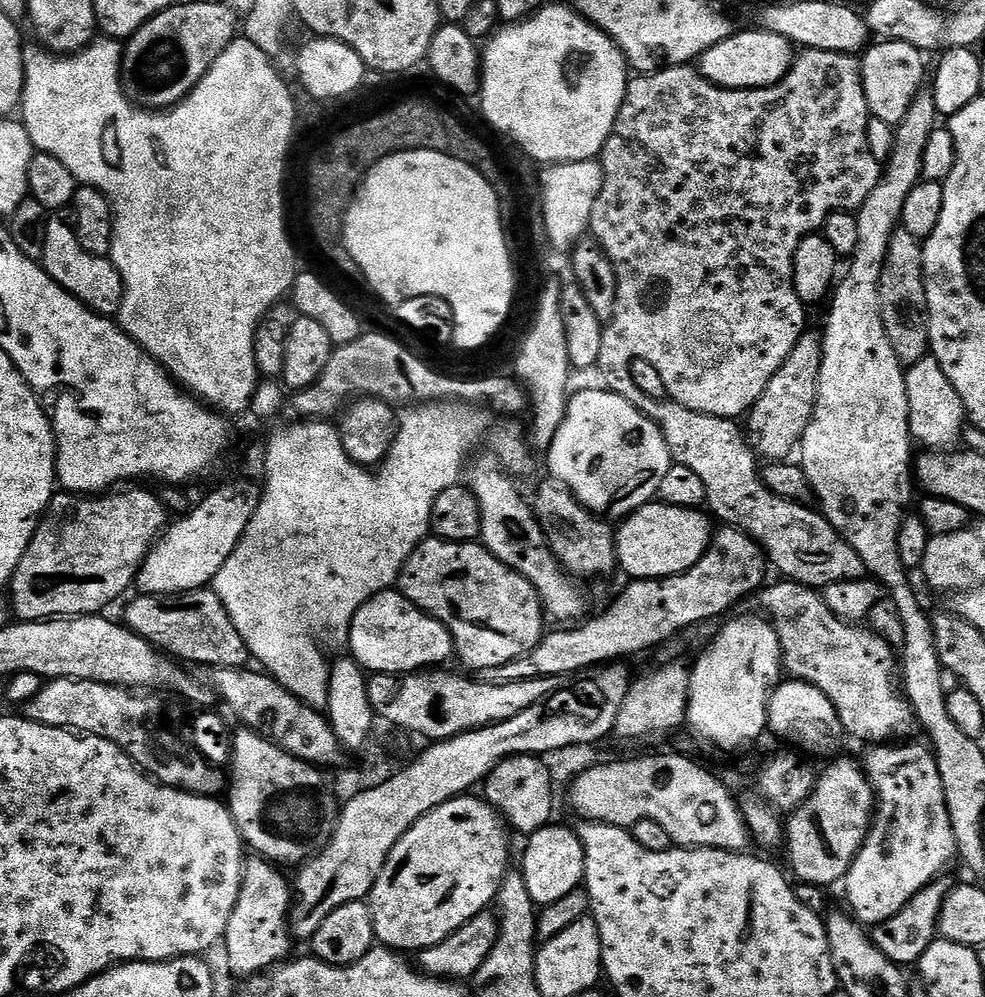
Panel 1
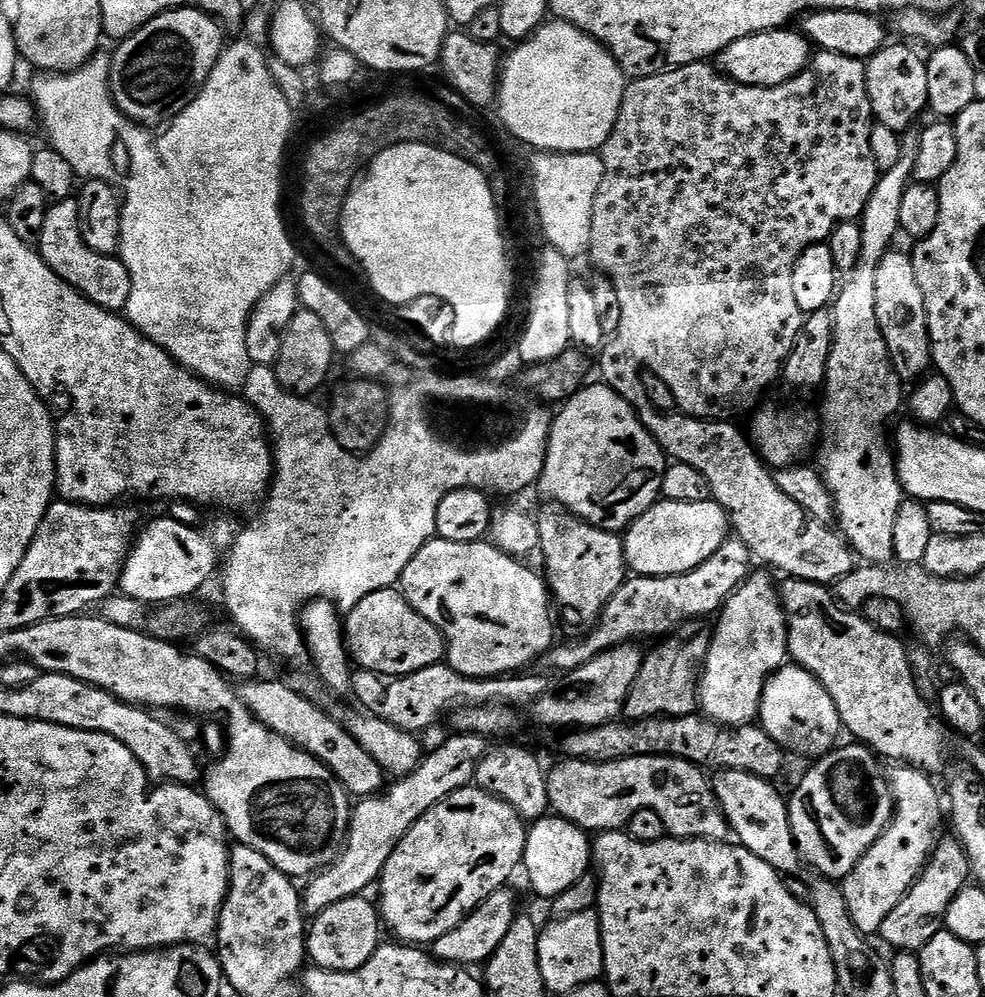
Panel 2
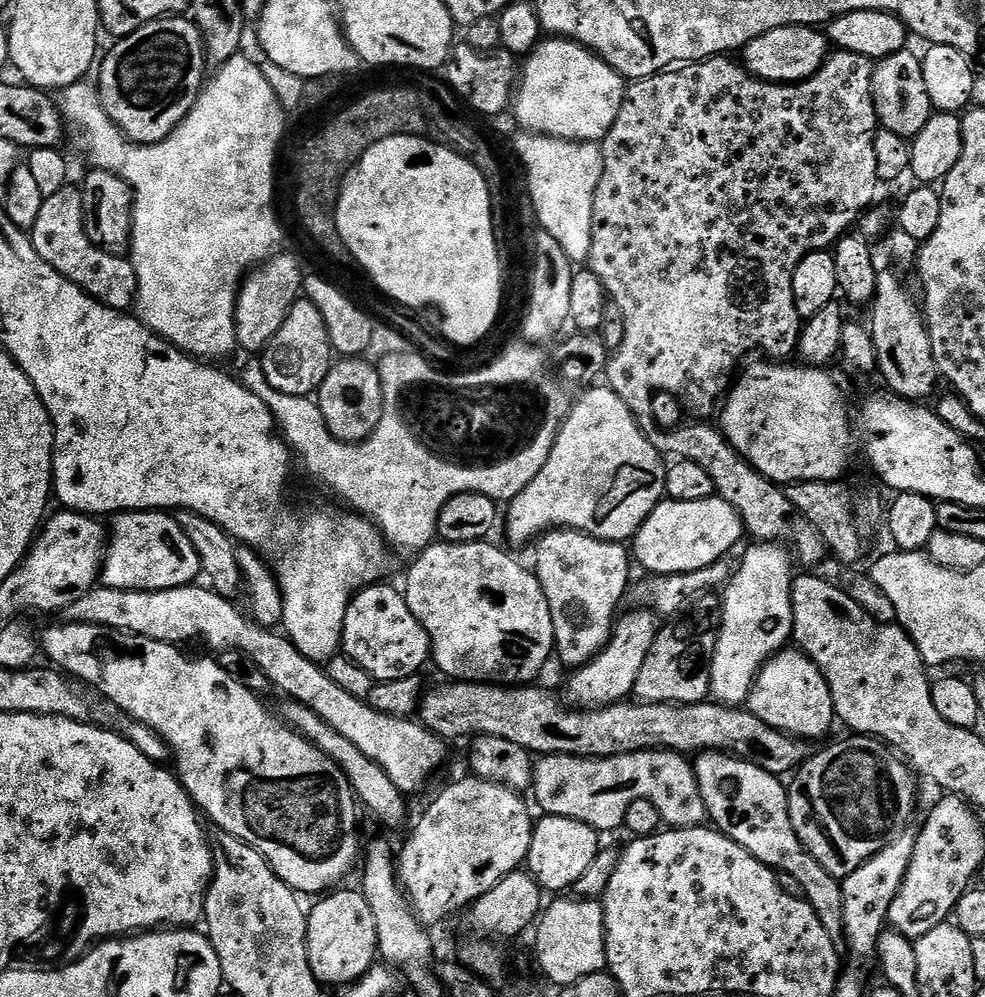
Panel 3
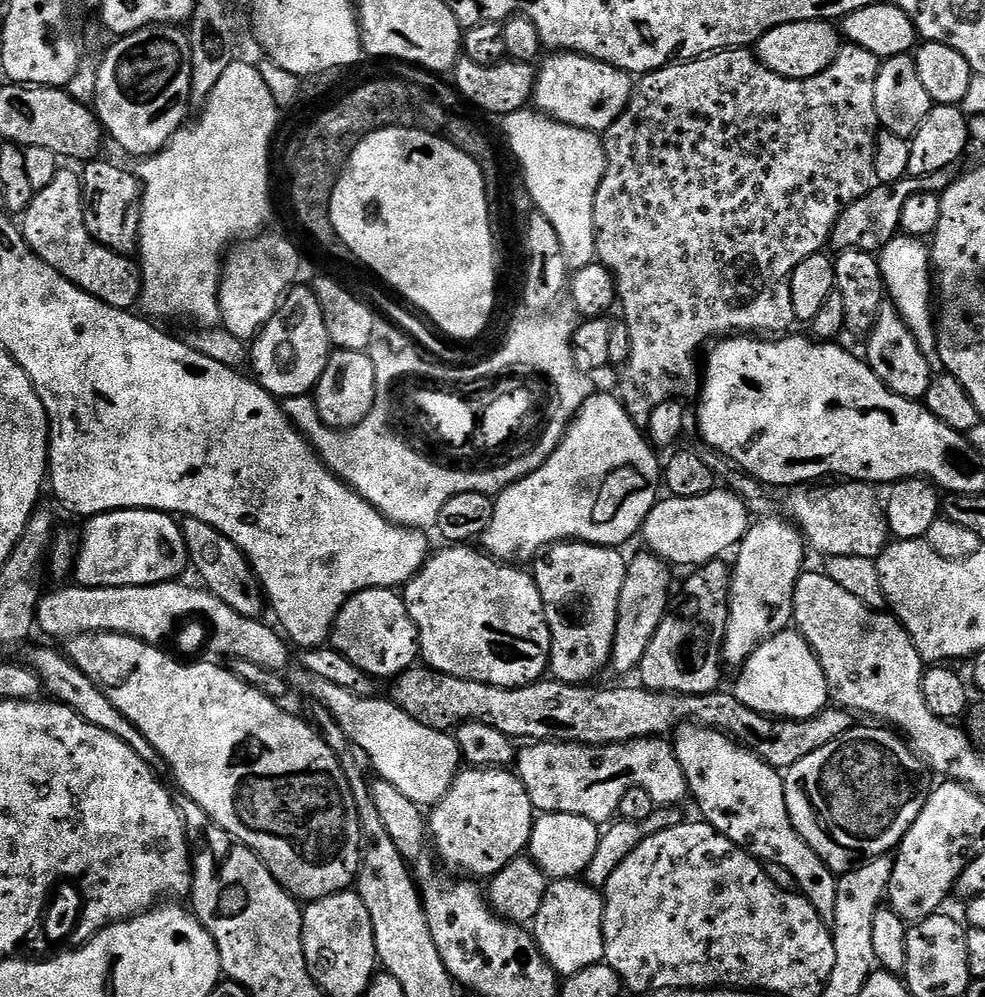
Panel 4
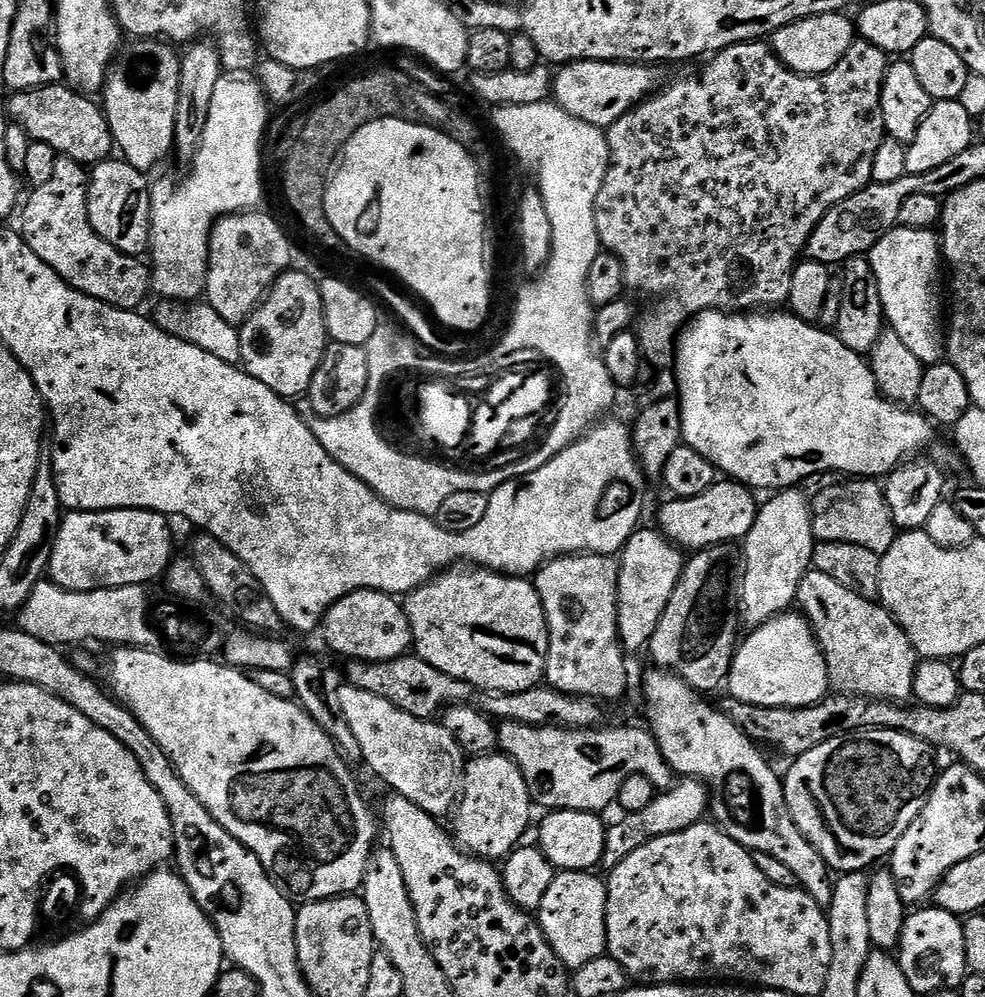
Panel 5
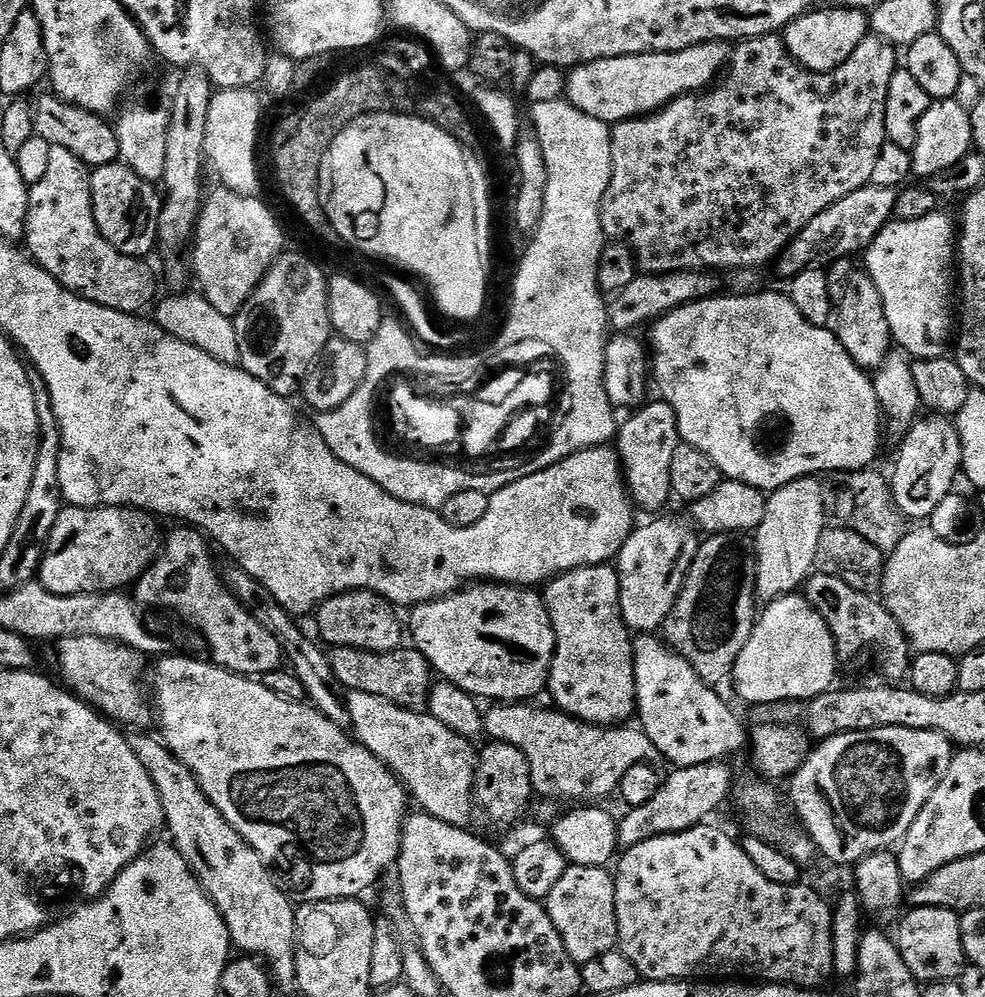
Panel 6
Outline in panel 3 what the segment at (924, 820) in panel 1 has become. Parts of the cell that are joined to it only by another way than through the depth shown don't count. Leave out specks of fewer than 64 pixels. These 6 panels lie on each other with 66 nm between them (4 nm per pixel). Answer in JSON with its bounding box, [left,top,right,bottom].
[840,834,916,957]

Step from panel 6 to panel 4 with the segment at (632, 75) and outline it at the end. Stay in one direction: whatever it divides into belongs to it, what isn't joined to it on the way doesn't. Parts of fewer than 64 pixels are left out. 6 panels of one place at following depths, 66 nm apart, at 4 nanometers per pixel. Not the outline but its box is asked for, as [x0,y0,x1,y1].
[535,51,634,134]

